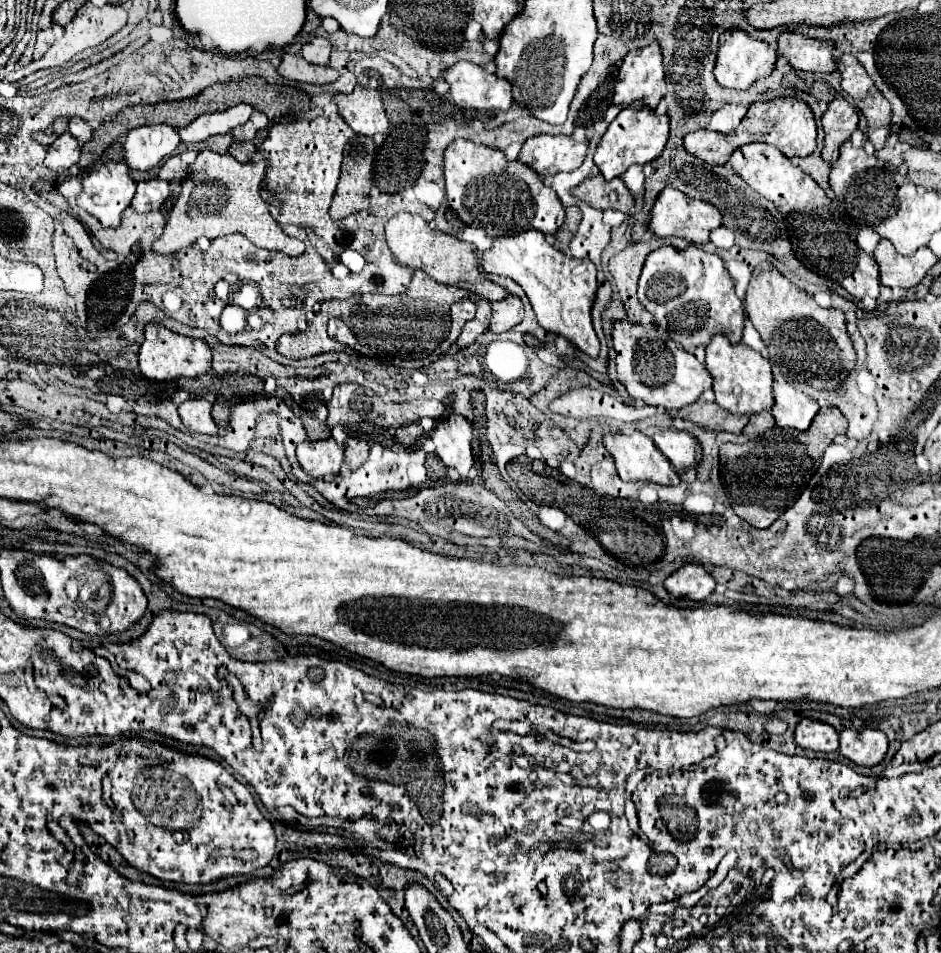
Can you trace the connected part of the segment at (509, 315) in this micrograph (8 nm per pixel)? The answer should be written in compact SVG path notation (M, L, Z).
M508 294L504 300L492 304L492 318L490 318L490 330L496 334L502 334L510 330L512 326L520 324L524 318L522 300L518 296Z

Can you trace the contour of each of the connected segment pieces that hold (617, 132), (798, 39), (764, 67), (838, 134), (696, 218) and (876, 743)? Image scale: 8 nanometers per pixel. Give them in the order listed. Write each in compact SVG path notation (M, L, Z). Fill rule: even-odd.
M638 104L622 108L622 112L610 122L602 142L596 148L594 162L600 168L600 174L606 180L612 180L616 176L622 176L632 164L644 166L652 162L662 154L664 144L668 142L668 130L670 130L670 124L666 114L656 116L652 110L646 110L646 106L638 106Z
M784 32L778 38L778 56L784 56L794 70L802 72L834 72L836 62L832 50L834 42L814 40L792 32Z
M732 30L732 32L722 34L722 38L720 38L716 66L714 66L714 78L724 88L746 90L758 78L770 76L774 70L774 62L776 62L776 50L772 50L766 42L752 40L748 34L740 32L740 30Z
M838 96L828 104L826 114L822 116L822 128L824 128L822 160L834 164L838 160L840 146L858 128L858 114L842 96Z
M664 188L652 210L650 210L650 220L648 220L648 228L654 232L654 236L658 238L670 238L670 236L680 236L686 238L694 244L704 244L708 242L708 236L714 228L718 228L722 224L722 214L718 212L718 208L702 202L702 200L694 200L688 198L686 194L682 194L676 188Z
M848 728L840 734L840 754L858 766L872 768L880 764L888 750L888 738L880 730Z

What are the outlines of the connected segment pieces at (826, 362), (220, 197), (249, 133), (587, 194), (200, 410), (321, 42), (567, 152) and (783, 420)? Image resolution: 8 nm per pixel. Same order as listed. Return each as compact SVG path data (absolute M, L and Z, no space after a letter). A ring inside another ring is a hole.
M762 262L754 268L744 306L770 352L770 360L792 380L836 394L838 386L856 368L856 352L846 332L844 312L820 308L810 294L796 288L770 262Z
M204 150L198 154L196 162L190 164L188 176L182 180L182 192L168 214L168 222L160 240L154 242L154 252L176 254L192 244L200 236L214 240L226 234L244 234L258 248L278 250L288 256L300 256L304 252L304 242L284 234L280 224L272 218L268 204L260 196L262 178L266 172L266 162L238 162L230 154L216 154Z
M248 120L246 124L234 128L234 130L232 130L232 136L234 136L234 140L252 140L252 138L256 136L256 128L254 128L254 124Z
M602 176L586 178L572 190L572 196L598 210L618 210L618 180L606 182Z
M190 398L178 406L182 424L190 432L218 434L218 426L212 418L212 404L206 398Z
M314 38L302 46L302 58L310 64L328 64L332 46L326 38Z
M534 136L528 138L518 154L518 160L530 166L536 174L548 176L576 170L586 158L588 142L574 142L570 136Z
M774 384L774 406L772 416L778 428L796 428L800 432L808 430L812 418L818 414L820 406L808 398L804 392L796 390L792 384Z

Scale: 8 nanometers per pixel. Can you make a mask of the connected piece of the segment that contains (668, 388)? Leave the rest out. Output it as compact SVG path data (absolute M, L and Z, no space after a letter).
M628 320L616 322L612 332L616 350L618 380L626 386L632 398L644 400L650 406L664 406L666 410L678 410L694 404L704 390L712 386L710 372L700 364L694 354L682 350L676 342L666 342L654 326L642 326Z

